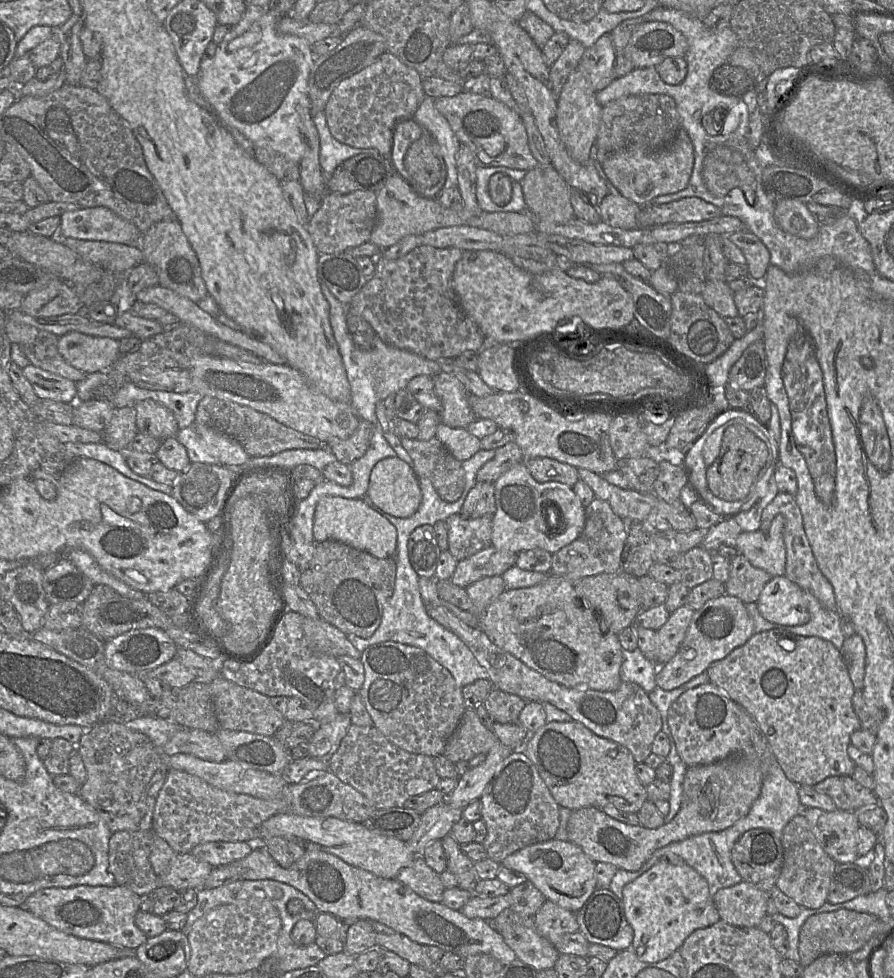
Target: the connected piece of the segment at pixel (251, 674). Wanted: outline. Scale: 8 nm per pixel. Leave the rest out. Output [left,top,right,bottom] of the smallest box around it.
[220,610,345,725]

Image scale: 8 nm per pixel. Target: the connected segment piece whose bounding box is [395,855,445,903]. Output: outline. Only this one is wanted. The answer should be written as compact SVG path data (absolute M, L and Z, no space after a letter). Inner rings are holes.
M421 855L402 868L395 879L428 901L442 902L445 887L440 875L426 864Z

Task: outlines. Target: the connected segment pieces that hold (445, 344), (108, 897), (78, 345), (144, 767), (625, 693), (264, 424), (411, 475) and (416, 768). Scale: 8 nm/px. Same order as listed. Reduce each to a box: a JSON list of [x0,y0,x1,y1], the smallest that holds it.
[[349,244,485,362],[22,885,148,953],[57,332,120,374],[75,721,169,833],[425,605,662,763],[195,396,328,457],[366,456,422,518],[329,724,441,809]]

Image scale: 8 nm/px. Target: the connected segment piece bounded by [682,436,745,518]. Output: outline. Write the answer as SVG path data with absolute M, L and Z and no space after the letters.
M698 437L698 441L691 448L688 448L689 458L685 458L682 465L688 475L688 483L697 492L699 499L710 506L715 512L721 511L721 515L726 518L726 512L735 511L735 515L740 512L741 507L745 503L745 499L734 502L728 502L716 497L709 489L706 479L707 466L703 458L703 447L706 437Z

